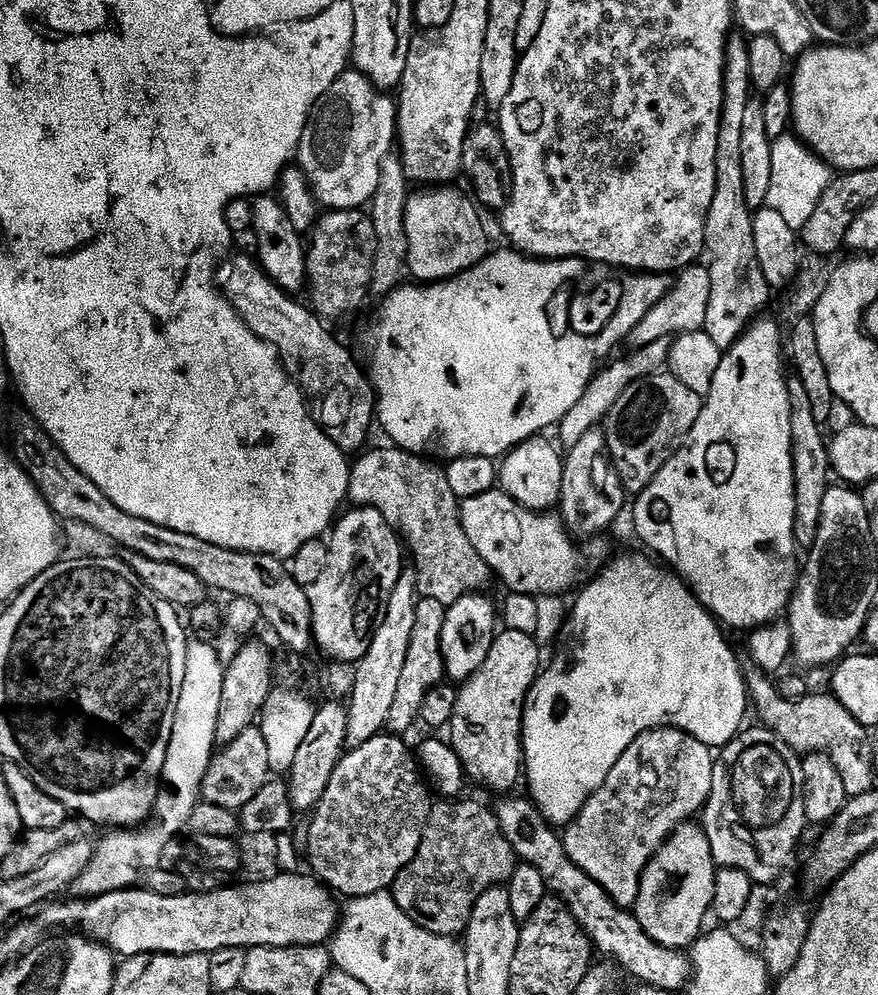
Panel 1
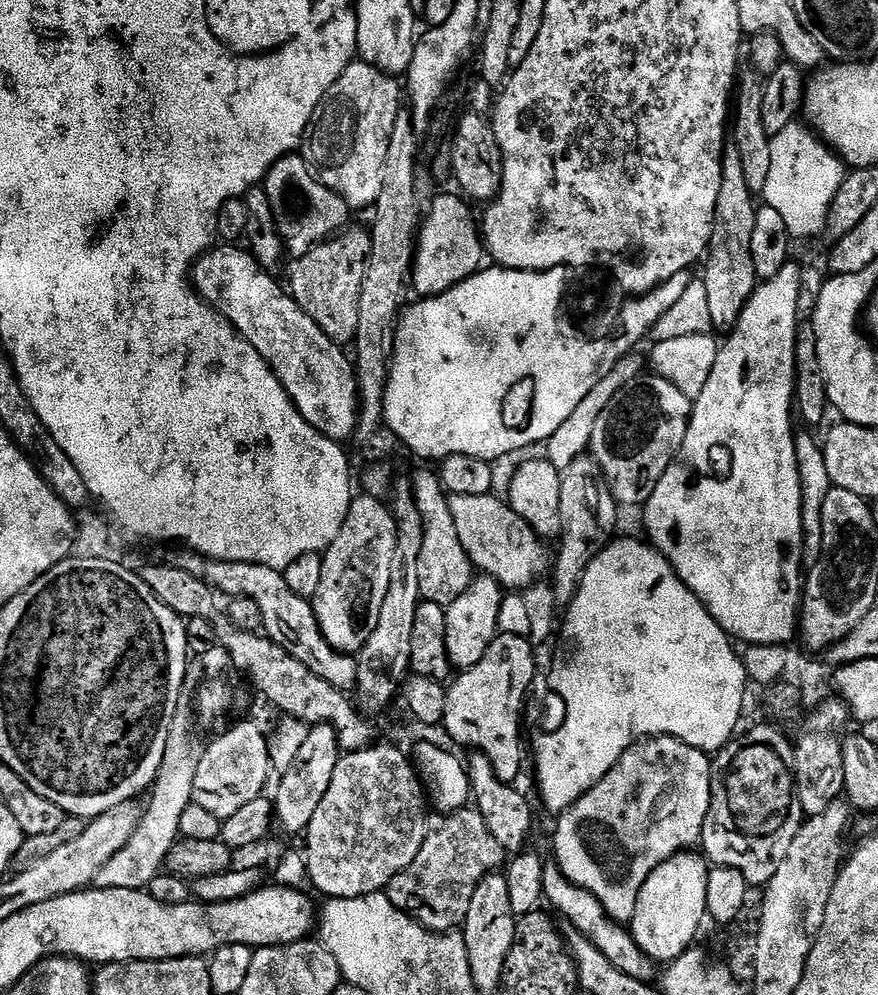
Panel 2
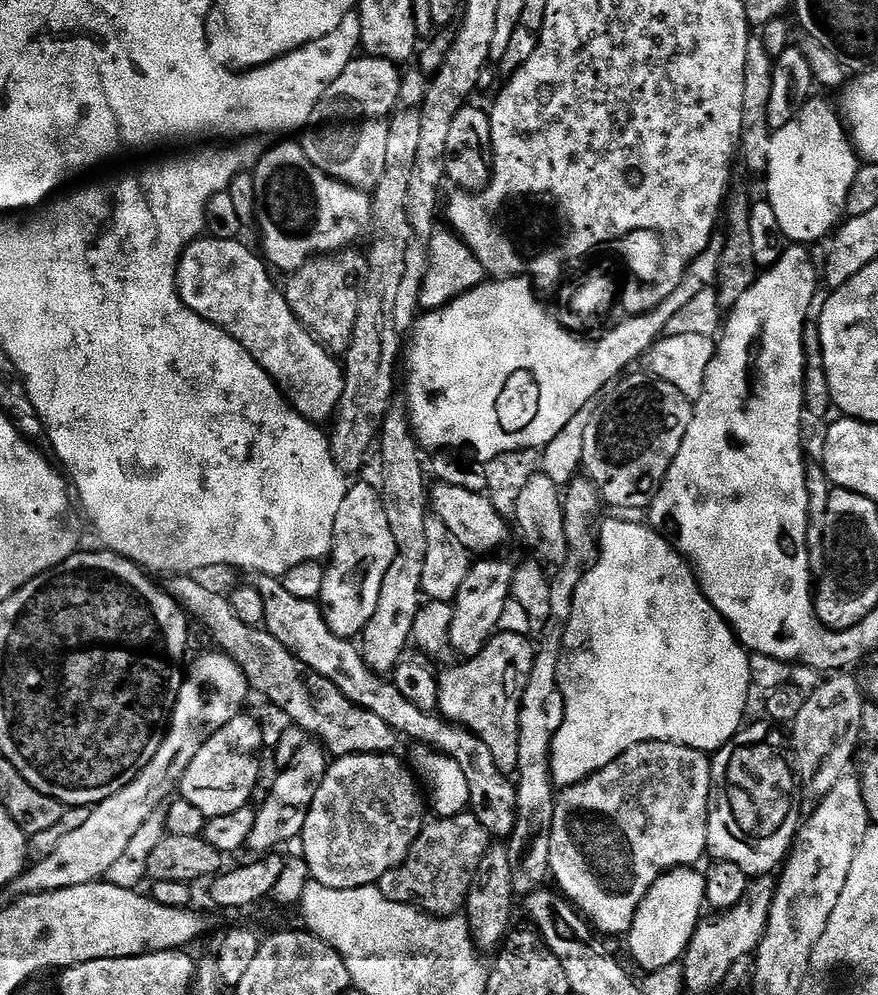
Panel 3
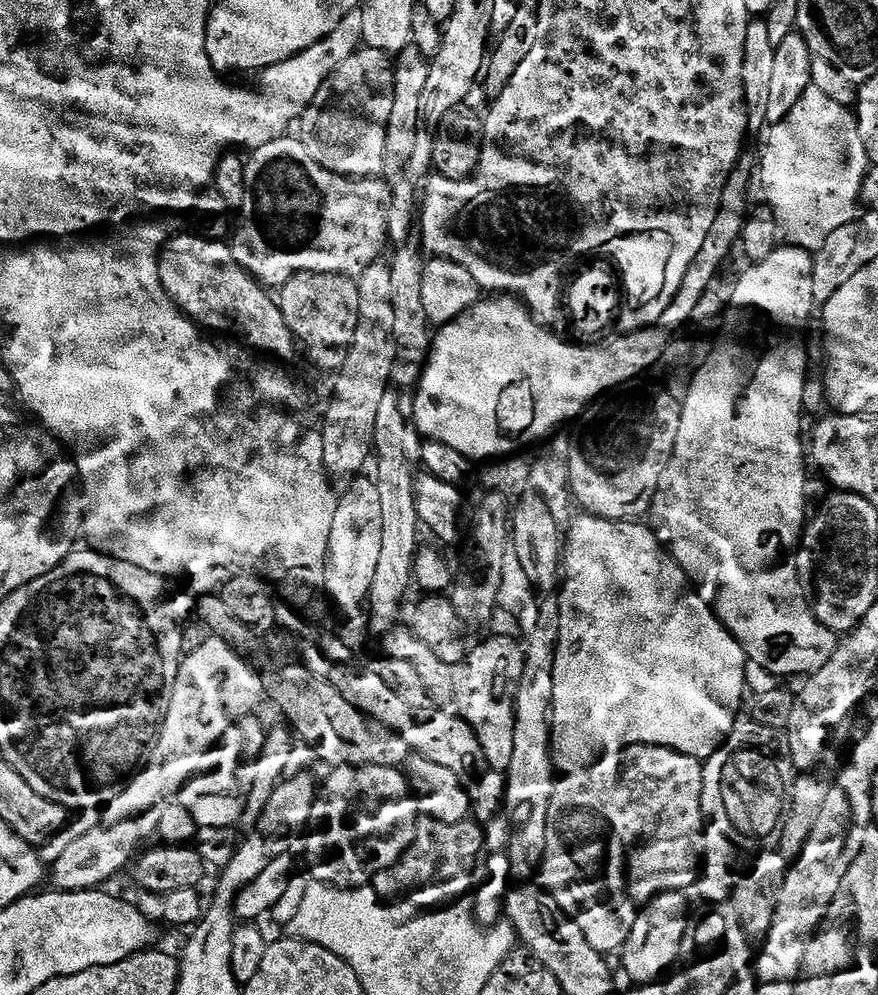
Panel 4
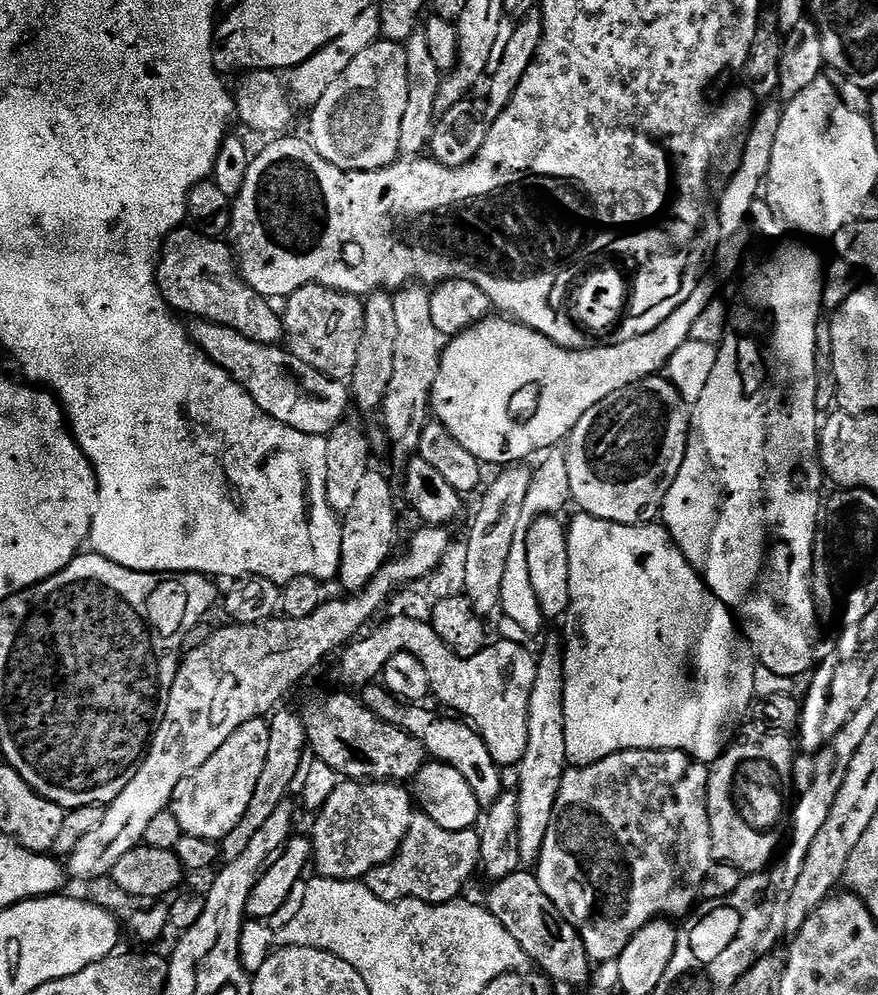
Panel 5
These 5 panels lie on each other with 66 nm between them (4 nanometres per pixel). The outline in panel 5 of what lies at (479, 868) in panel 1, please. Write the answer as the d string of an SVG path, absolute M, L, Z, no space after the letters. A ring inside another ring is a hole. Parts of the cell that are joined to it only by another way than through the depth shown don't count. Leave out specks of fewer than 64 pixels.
M416 814L399 852L382 862L382 866L374 866L366 883L373 894L391 904L397 904L399 900L449 904L463 893L460 891L480 867L480 834L476 828L446 830L438 826L434 818Z

